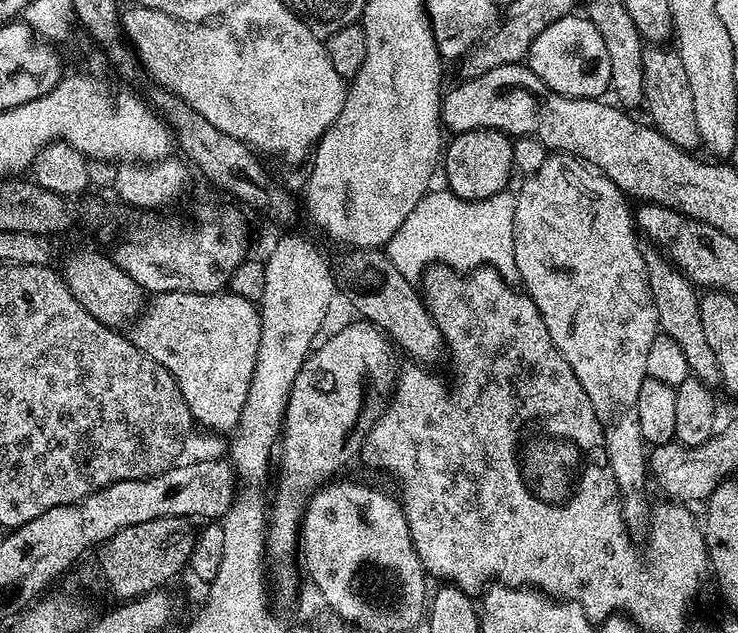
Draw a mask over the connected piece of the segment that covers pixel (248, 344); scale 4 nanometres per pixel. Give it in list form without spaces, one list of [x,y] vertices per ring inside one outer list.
[[[162,292],[153,295],[147,301],[146,307],[141,311],[140,315],[132,321],[130,325],[130,339],[132,345],[138,350],[142,350],[142,354],[146,354],[150,358],[154,358],[154,362],[158,362],[166,369],[174,378],[174,382],[178,386],[178,390],[182,390],[182,398],[186,398],[186,406],[190,406],[190,414],[193,421],[197,425],[200,424],[204,428],[209,428],[212,432],[228,432],[231,433],[235,429],[236,424],[240,420],[242,408],[246,406],[246,396],[250,390],[250,382],[254,374],[256,359],[258,358],[258,338],[260,337],[260,313],[257,305],[253,301],[234,296],[231,294],[198,294],[197,292]]]

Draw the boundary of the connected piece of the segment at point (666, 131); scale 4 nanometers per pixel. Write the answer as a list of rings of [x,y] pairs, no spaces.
[[[648,46],[642,58],[644,67],[644,104],[652,117],[651,123],[674,146],[685,150],[696,150],[701,147],[698,134],[698,122],[694,122],[694,97],[690,94],[690,78],[686,78],[686,66],[682,66],[679,52],[668,46]]]

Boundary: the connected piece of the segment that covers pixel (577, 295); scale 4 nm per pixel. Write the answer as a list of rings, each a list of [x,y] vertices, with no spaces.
[[[567,154],[545,155],[542,166],[527,177],[528,180],[520,188],[520,193],[515,193],[514,199],[516,209],[514,210],[514,262],[516,263],[516,275],[519,283],[524,283],[523,291],[532,299],[534,306],[538,306],[538,314],[542,314],[542,322],[546,322],[546,330],[550,334],[550,342],[566,358],[570,370],[574,370],[574,378],[582,382],[582,390],[586,390],[586,398],[590,398],[590,406],[594,406],[594,414],[602,426],[604,435],[604,449],[608,455],[608,468],[612,472],[612,477],[616,479],[616,491],[620,497],[620,513],[624,515],[624,526],[629,533],[647,533],[650,527],[650,504],[644,497],[644,480],[646,481],[646,445],[644,439],[640,437],[640,427],[638,426],[638,390],[642,390],[642,382],[648,379],[646,374],[646,354],[650,354],[650,342],[660,332],[658,322],[658,310],[654,306],[654,298],[650,294],[650,282],[648,281],[648,271],[644,261],[642,248],[636,245],[638,240],[638,229],[634,223],[634,212],[630,207],[620,187],[610,178],[606,178],[601,172],[587,165],[582,160]]]

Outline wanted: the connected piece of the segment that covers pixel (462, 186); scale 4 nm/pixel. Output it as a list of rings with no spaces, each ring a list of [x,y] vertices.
[[[483,128],[455,133],[451,139],[442,152],[442,176],[444,172],[447,191],[463,200],[481,200],[497,196],[509,187],[508,179],[514,176],[513,141],[505,132],[499,132],[497,128]]]

